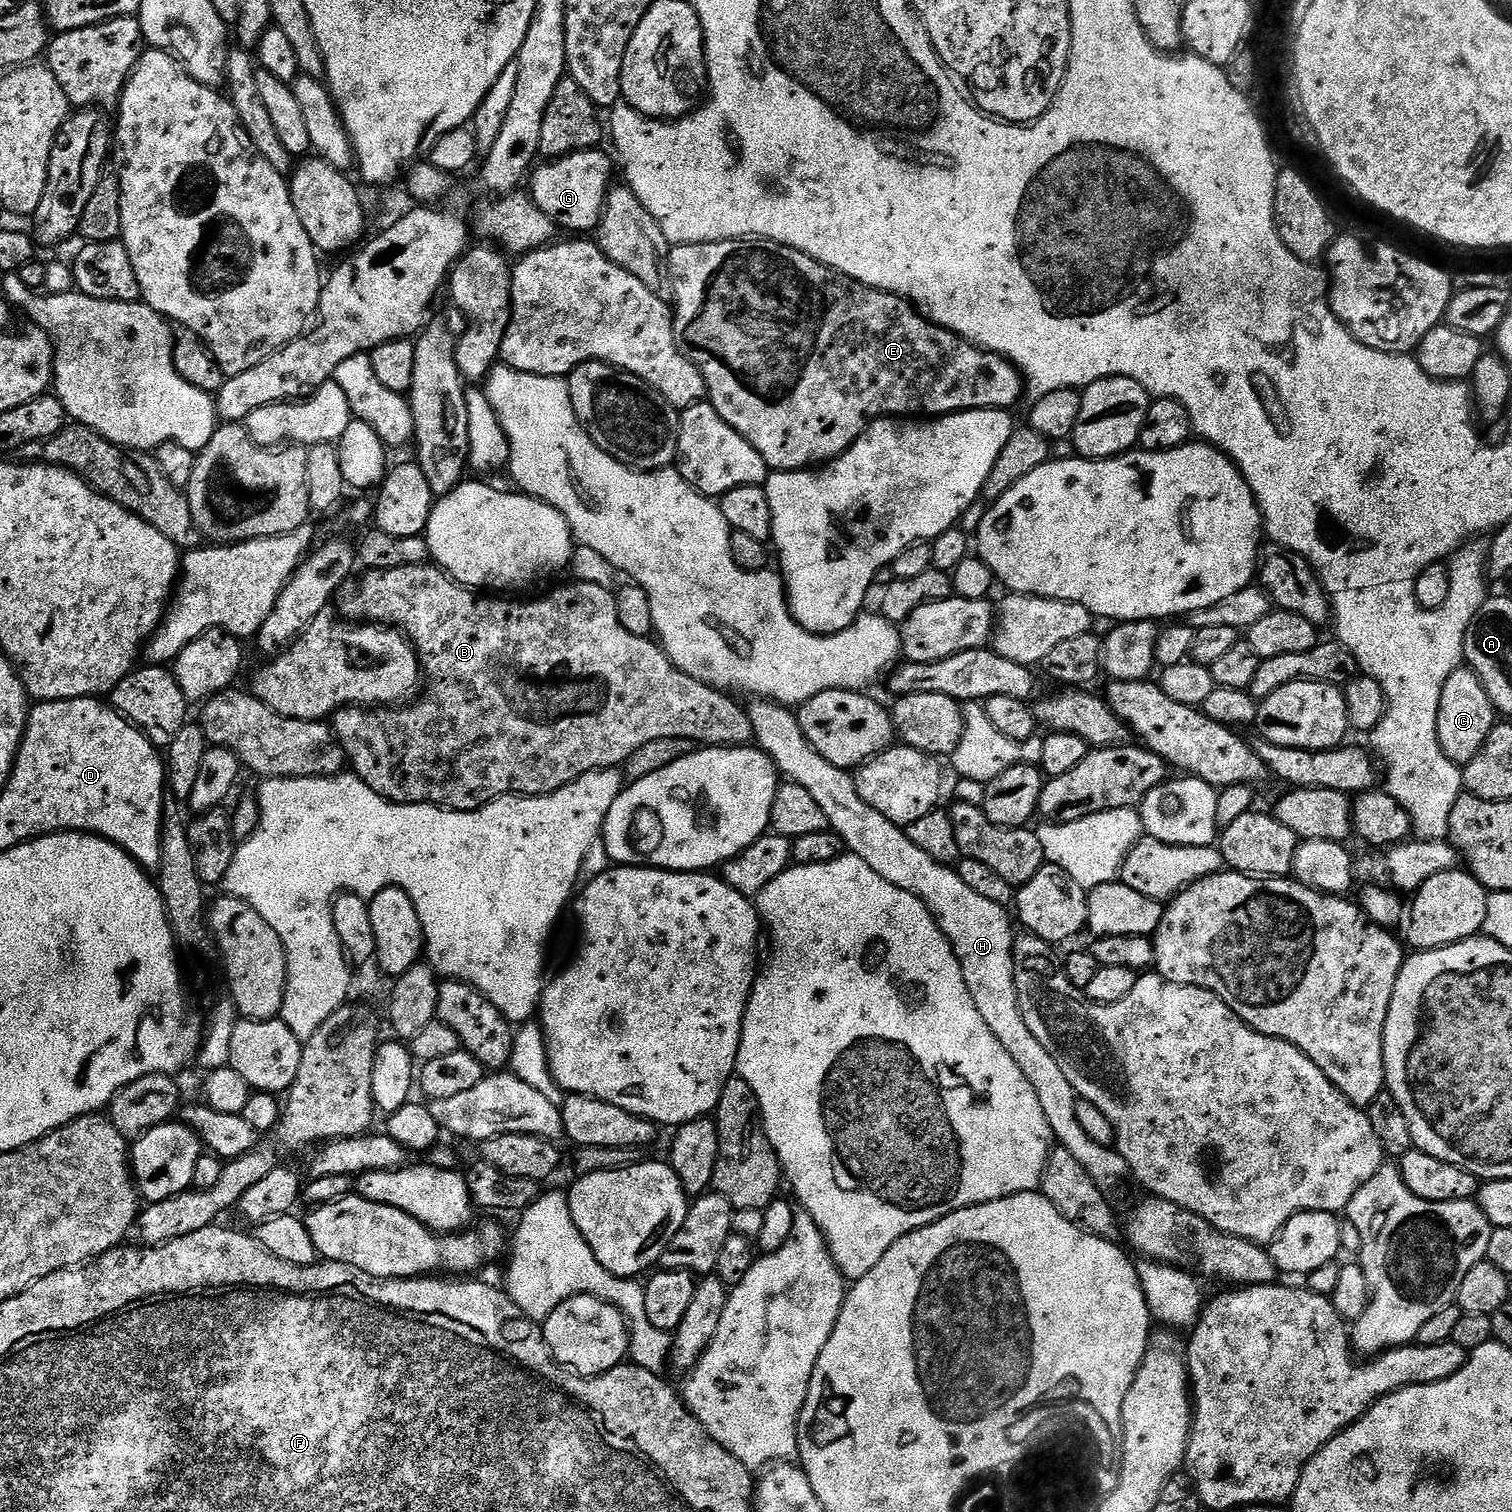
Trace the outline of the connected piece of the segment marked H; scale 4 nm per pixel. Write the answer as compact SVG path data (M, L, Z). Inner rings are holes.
M753 699L747 705L746 711L750 718L755 743L772 759L776 771L785 781L802 786L802 790L808 791L810 798L814 798L814 802L818 802L818 806L822 806L822 814L826 814L829 829L840 837L845 849L851 855L862 858L862 862L866 862L866 866L870 866L870 870L874 870L874 874L882 874L882 878L886 878L886 882L894 882L894 886L914 894L932 911L936 925L942 930L942 934L946 934L946 938L962 966L962 974L966 986L970 990L970 998L974 998L974 1006L978 1006L978 1014L982 1014L982 1022L986 1022L986 1026L990 1026L990 1034L994 1034L994 1038L998 1038L998 1042L1002 1044L1006 1054L1010 1054L1010 1058L1014 1058L1018 1070L1022 1070L1022 1074L1030 1082L1030 1086L1034 1086L1034 1094L1038 1094L1038 1102L1042 1102L1042 1114L1046 1114L1046 1122L1050 1122L1053 1141L1059 1147L1070 1150L1070 1154L1074 1154L1074 1159L1082 1165L1082 1170L1086 1170L1086 1174L1090 1174L1090 1178L1094 1178L1096 1185L1103 1188L1105 1193L1112 1194L1112 1191L1119 1186L1120 1179L1129 1175L1128 1163L1126 1158L1122 1158L1120 1152L1116 1151L1115 1147L1098 1146L1098 1142L1094 1142L1086 1134L1086 1130L1082 1130L1076 1113L1078 1097L1074 1086L1070 1086L1070 1078L1066 1078L1066 1074L1062 1074L1062 1066L1058 1066L1058 1062L1054 1062L1054 1058L1050 1058L1050 1050L1046 1050L1046 1046L1042 1046L1042 1042L1038 1042L1038 1038L1034 1038L1034 1034L1030 1034L1030 1026L1026 1026L1026 1018L1022 1018L1022 1010L1018 1006L1018 990L1014 982L1014 966L1016 965L1012 957L1014 931L1012 932L1013 917L1010 915L1009 909L998 902L990 902L986 898L981 898L975 890L970 890L970 886L966 886L966 882L962 882L959 871L955 867L934 862L934 858L930 858L930 854L926 854L924 850L918 850L918 846L914 846L914 842L910 842L907 831L901 825L890 822L890 818L878 814L878 810L874 810L874 806L862 802L856 789L853 773L826 762L826 758L822 758L822 754L818 754L818 750L814 750L814 746L810 746L806 734L802 734L799 715L791 707Z

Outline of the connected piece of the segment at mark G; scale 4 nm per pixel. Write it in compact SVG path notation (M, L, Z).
M604 150L571 152L569 156L561 156L551 162L544 162L544 165L541 163L531 173L532 200L538 206L538 210L542 210L542 214L546 214L546 218L552 220L557 229L569 228L572 231L569 233L572 234L588 234L599 228L600 217L604 215L604 203L608 197L608 190L614 184L612 180L614 160L609 153L608 156Z

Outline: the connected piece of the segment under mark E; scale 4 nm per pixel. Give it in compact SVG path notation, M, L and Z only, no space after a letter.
M745 238L743 240L723 240L713 244L678 244L669 251L668 265L672 275L672 300L674 315L672 325L676 343L681 349L697 348L708 356L695 357L694 363L708 387L707 403L718 410L720 417L731 428L738 430L758 454L768 463L769 469L777 472L799 472L823 465L842 455L875 420L885 418L935 418L951 416L954 412L973 412L983 408L1015 409L1020 399L1025 399L1024 381L1013 364L1008 363L996 352L986 352L975 344L957 336L955 332L940 328L928 319L916 305L892 292L877 288L867 288L848 276L835 272L818 263L814 258L802 254L785 244L775 244L772 240Z

